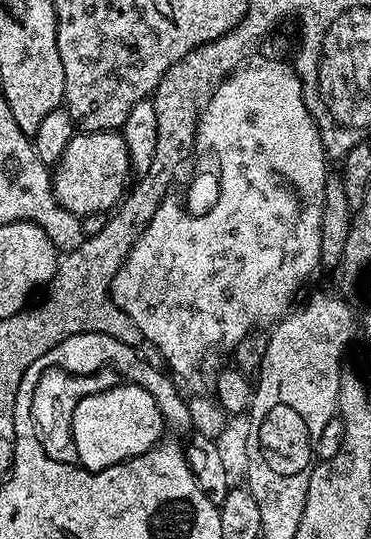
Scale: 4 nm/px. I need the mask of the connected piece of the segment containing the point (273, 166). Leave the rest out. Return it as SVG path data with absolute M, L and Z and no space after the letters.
M250 59L240 68L236 68L230 76L225 77L209 93L199 112L199 115L205 119L205 124L197 124L195 148L221 148L217 156L221 156L221 168L225 168L225 172L221 172L221 200L217 200L217 208L201 216L201 220L189 220L189 216L185 216L180 210L176 214L160 212L160 210L156 212L148 226L141 231L139 239L133 243L127 258L121 264L121 269L114 274L111 281L111 295L115 303L129 315L135 326L139 326L142 337L158 347L172 375L177 378L195 375L204 366L208 356L213 356L216 352L232 353L236 344L250 332L268 329L278 321L284 320L291 311L291 305L294 303L293 295L296 294L297 287L312 274L313 267L321 264L321 223L327 179L327 172L325 172L327 155L321 141L321 132L317 128L317 123L313 121L312 114L307 110L301 79L298 78L296 71L290 65L288 68L277 60L257 59Z

